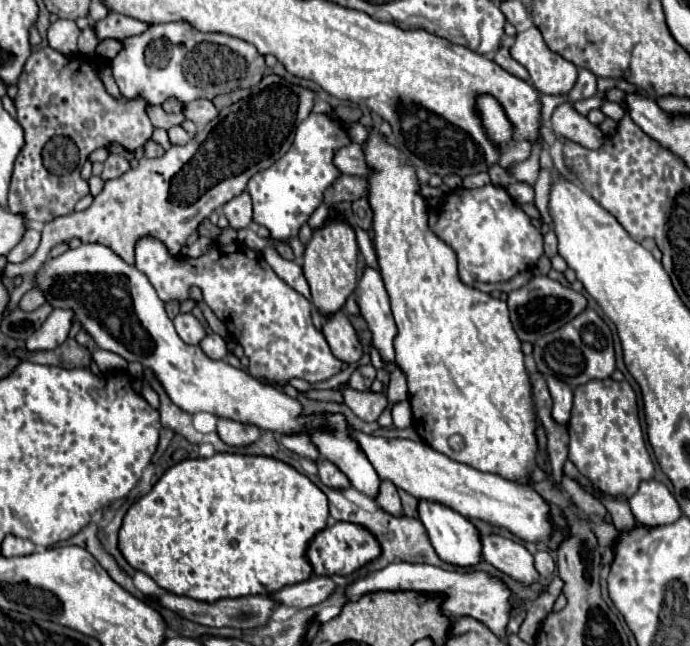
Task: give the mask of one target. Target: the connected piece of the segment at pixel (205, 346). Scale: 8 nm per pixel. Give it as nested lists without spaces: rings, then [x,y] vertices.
[[[212,333],[212,335],[206,335],[202,341],[200,341],[200,347],[202,351],[210,357],[210,359],[224,359],[226,357],[226,341]]]

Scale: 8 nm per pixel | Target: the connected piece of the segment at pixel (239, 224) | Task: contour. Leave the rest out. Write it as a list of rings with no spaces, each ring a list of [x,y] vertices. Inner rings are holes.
[[[244,191],[244,193],[236,195],[234,199],[230,199],[224,205],[224,215],[230,221],[230,227],[236,231],[250,227],[250,223],[252,223],[252,199],[250,199],[250,195]]]

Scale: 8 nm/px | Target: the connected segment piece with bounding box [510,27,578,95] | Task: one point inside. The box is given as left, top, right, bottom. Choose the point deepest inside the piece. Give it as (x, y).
(550, 73)

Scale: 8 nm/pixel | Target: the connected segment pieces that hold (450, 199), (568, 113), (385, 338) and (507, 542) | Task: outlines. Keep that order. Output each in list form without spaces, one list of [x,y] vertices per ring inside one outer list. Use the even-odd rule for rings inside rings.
[[[496,185],[448,193],[440,203],[434,233],[454,249],[458,257],[458,275],[464,285],[472,285],[474,281],[508,281],[522,271],[534,269],[536,261],[542,257],[542,233],[512,201],[506,189]]]
[[[560,103],[552,113],[552,129],[558,137],[576,141],[588,149],[598,149],[604,143],[602,131],[580,115],[572,103]]]
[[[364,267],[358,283],[358,305],[360,313],[372,333],[372,345],[378,349],[384,363],[394,363],[394,339],[396,323],[390,311],[388,293],[378,271]]]
[[[500,535],[482,537],[482,555],[490,565],[494,565],[498,571],[512,577],[520,585],[528,587],[540,581],[540,575],[534,569],[532,555],[522,543]]]

